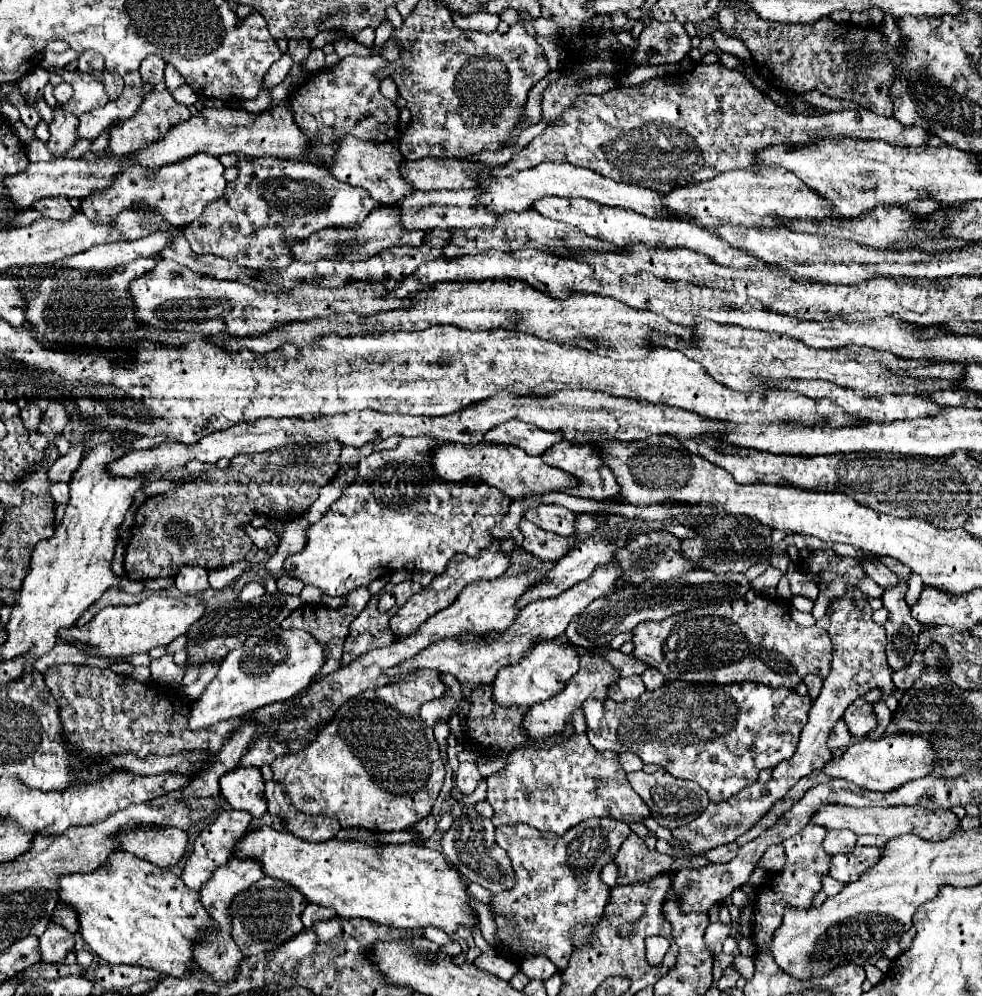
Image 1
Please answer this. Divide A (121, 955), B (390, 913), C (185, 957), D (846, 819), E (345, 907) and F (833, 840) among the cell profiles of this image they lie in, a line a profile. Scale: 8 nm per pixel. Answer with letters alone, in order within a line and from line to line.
A C
B E
D
F

